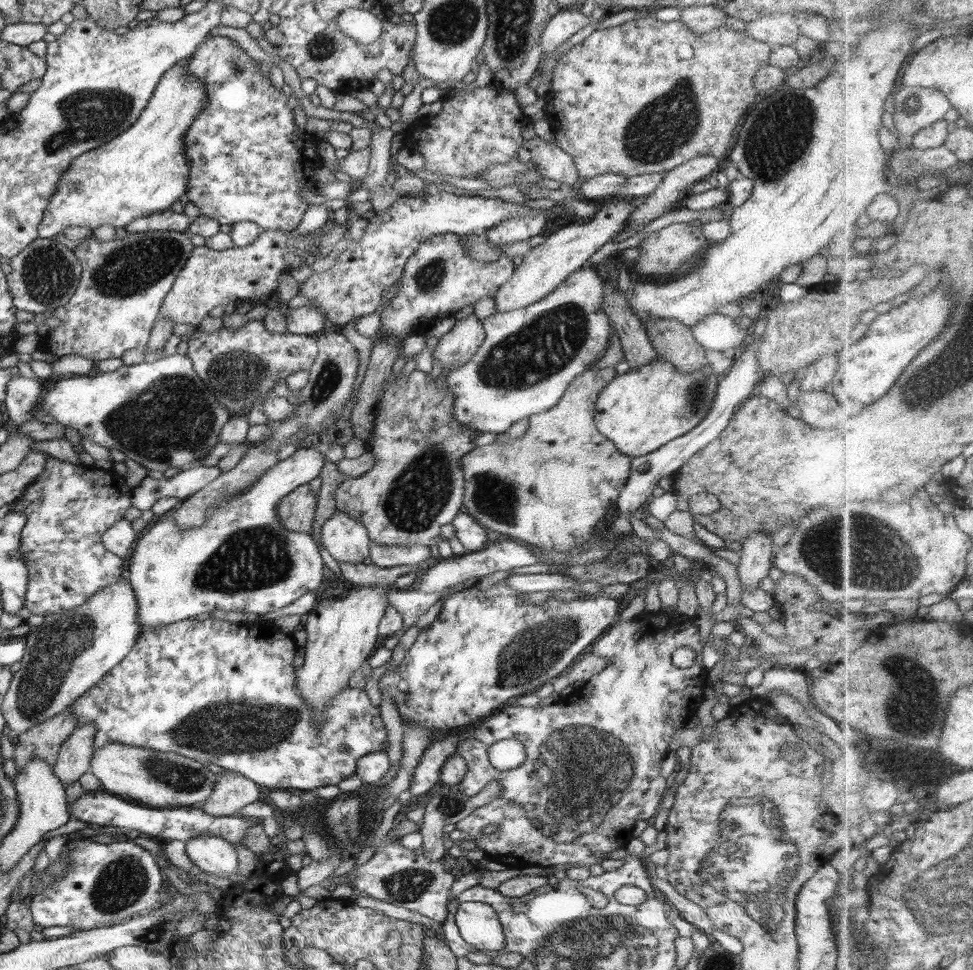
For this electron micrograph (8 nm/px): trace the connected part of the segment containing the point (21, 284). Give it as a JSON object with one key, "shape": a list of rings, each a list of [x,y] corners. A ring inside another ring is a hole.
{"shape":[[[56,237],[34,240],[18,256],[11,258],[9,264],[12,271],[8,277],[15,307],[34,314],[52,313],[55,308],[68,304],[83,273],[74,251],[60,244]]]}

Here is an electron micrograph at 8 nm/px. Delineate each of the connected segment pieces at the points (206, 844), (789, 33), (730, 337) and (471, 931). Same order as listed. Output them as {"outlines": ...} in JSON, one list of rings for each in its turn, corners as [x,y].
{"outlines":[[[[199,834],[185,843],[186,854],[202,872],[227,879],[236,874],[238,857],[231,842],[215,834]]],[[[775,13],[746,23],[744,33],[750,38],[770,45],[772,48],[794,46],[801,35],[792,13]]],[[[720,313],[707,316],[696,326],[690,326],[694,338],[707,350],[737,349],[750,340],[750,331],[740,329],[735,318]]],[[[461,903],[455,914],[461,937],[480,951],[502,951],[505,934],[495,910],[483,903]]]]}

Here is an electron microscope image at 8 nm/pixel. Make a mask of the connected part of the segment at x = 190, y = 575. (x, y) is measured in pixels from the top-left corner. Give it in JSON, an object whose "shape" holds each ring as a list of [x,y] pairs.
{"shape":[[[314,447],[298,449],[285,460],[279,460],[268,472],[265,472],[254,485],[248,487],[246,491],[242,490],[240,495],[234,495],[234,497],[230,497],[230,499],[222,499],[222,501],[218,501],[214,507],[210,506],[208,517],[206,517],[206,523],[204,523],[202,527],[182,531],[174,525],[174,518],[172,518],[173,512],[157,516],[155,520],[145,528],[144,536],[136,541],[134,549],[132,550],[132,555],[129,557],[130,566],[128,566],[128,580],[130,581],[130,586],[134,589],[137,602],[138,623],[140,623],[140,627],[142,627],[142,632],[148,631],[154,627],[162,627],[181,622],[182,620],[194,619],[198,614],[210,613],[214,610],[230,610],[243,613],[254,612],[254,614],[264,616],[269,612],[276,612],[280,609],[284,610],[285,606],[292,604],[295,600],[298,600],[298,598],[303,597],[307,592],[316,592],[316,589],[322,584],[324,568],[326,567],[320,555],[318,544],[312,539],[312,534],[286,531],[286,529],[280,525],[276,506],[278,506],[278,502],[280,502],[284,496],[288,496],[288,494],[293,492],[298,486],[309,484],[310,480],[318,478],[327,459],[325,454],[315,450]]]}

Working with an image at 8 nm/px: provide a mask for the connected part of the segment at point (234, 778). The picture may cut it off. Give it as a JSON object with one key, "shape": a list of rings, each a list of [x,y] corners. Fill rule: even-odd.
{"shape":[[[225,771],[216,775],[216,784],[209,798],[200,805],[210,816],[232,816],[242,811],[246,804],[260,798],[260,785],[242,775]]]}

